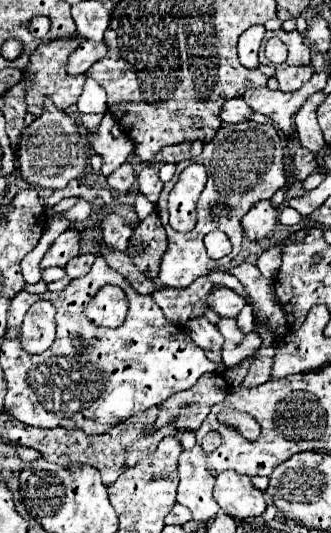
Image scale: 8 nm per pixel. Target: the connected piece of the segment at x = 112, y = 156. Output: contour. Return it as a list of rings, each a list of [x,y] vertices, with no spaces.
[[[110,112],[104,114],[98,130],[94,134],[88,134],[88,142],[94,148],[96,154],[100,154],[104,158],[104,166],[102,166],[102,174],[108,178],[118,166],[122,166],[128,158],[128,154],[134,150],[134,142],[128,136],[122,138],[114,138],[110,134],[112,126],[114,126],[114,116]]]

